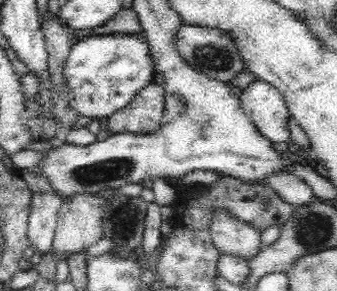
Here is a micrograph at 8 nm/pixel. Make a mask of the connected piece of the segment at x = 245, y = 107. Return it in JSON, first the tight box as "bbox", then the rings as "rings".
{"bbox":[237,79,291,143],"rings":[[[255,79],[237,95],[240,107],[271,143],[288,143],[291,118],[283,95],[271,84]]]}

